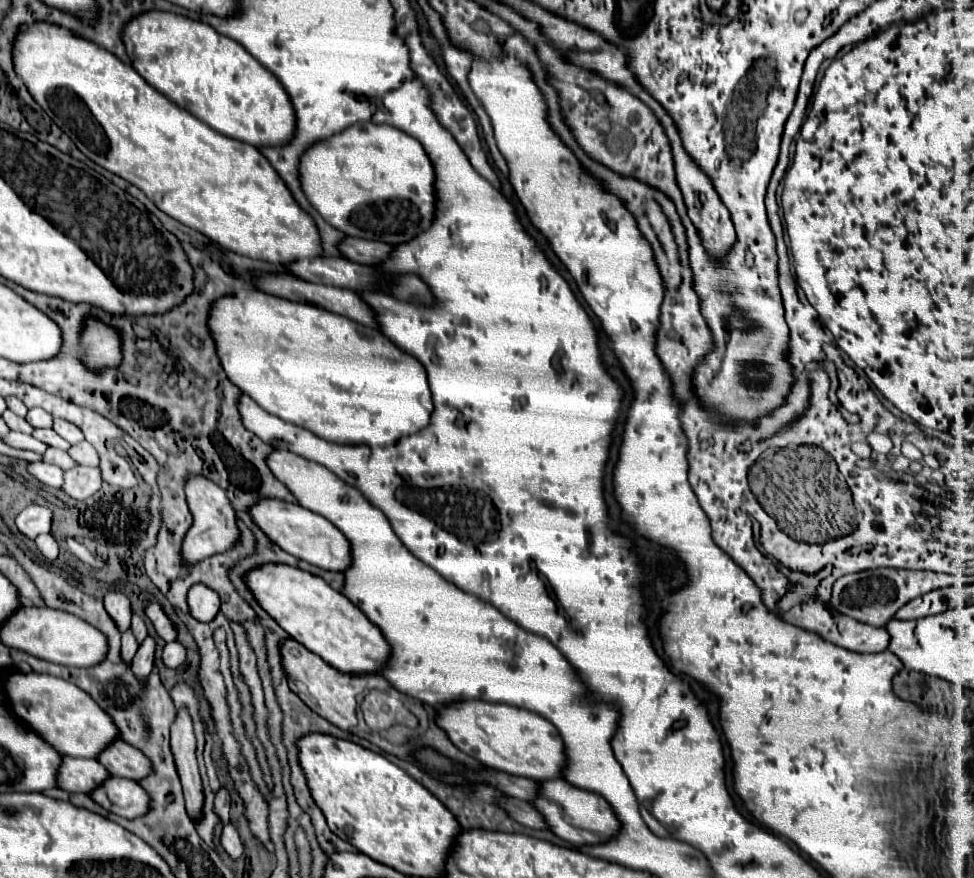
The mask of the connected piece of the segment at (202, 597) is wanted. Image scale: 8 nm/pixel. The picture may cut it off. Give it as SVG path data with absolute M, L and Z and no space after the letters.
M193 585L187 593L187 605L189 605L189 613L193 619L201 621L201 623L209 623L215 619L215 615L219 613L219 595L215 591L211 591L205 585Z

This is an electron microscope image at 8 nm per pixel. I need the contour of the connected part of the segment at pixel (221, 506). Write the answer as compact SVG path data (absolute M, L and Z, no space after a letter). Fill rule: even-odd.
M187 475L185 497L187 497L189 511L193 515L193 525L185 533L185 539L181 545L181 557L187 565L195 565L205 557L223 553L231 545L235 545L235 541L239 539L239 529L235 523L237 519L235 519L235 513L233 513L233 507L229 503L227 495L223 493L223 489L219 485L215 485L213 481L209 481L203 475Z

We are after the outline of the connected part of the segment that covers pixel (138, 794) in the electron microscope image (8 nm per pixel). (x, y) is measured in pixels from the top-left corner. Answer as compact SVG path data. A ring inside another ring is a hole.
M121 777L105 779L101 787L89 793L89 797L103 809L127 819L141 817L149 809L149 795L141 789L141 785L137 785L137 781L125 781Z

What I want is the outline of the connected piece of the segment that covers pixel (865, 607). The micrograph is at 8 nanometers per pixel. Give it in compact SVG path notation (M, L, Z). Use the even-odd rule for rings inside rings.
M869 569L853 575L845 575L833 583L831 605L835 611L853 617L855 621L883 627L887 621L893 619L899 607L907 601L925 595L933 589L941 589L947 585L955 585L957 577L945 573L931 573L931 571L907 571L907 569Z

